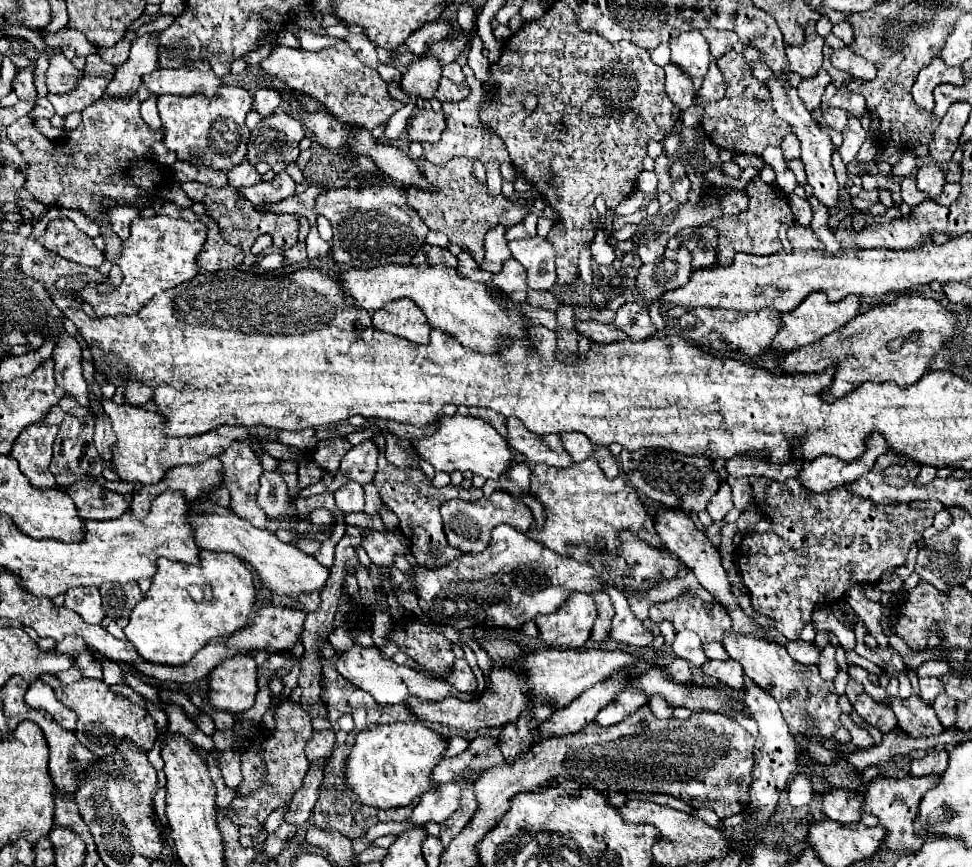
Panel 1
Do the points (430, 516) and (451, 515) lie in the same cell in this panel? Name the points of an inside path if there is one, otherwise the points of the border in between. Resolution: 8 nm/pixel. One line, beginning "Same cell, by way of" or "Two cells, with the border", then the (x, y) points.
Two cells, with the border (449, 543), (446, 539), (446, 534), (443, 534), (443, 524), (441, 522), (440, 513), (441, 504), (446, 504), (446, 501), (457, 498), (475, 501)

